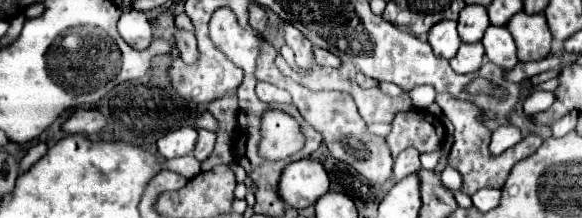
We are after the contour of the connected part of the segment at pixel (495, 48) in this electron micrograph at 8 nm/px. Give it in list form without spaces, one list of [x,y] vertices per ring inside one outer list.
[[[490,25],[484,33],[482,45],[486,49],[486,57],[496,63],[498,67],[512,69],[518,63],[514,39],[506,27],[494,27]]]

